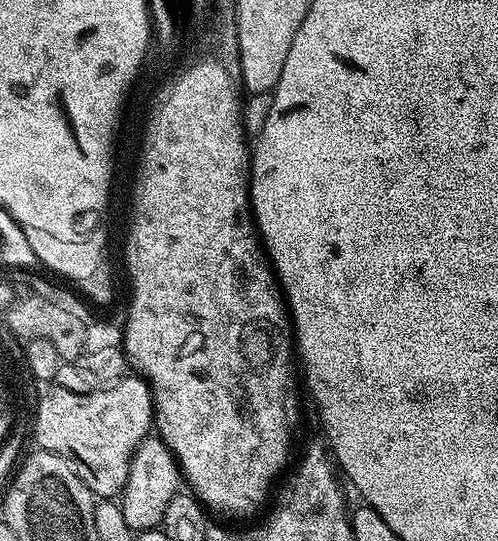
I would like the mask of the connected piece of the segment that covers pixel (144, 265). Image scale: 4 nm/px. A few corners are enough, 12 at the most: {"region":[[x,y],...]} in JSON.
{"region":[[229,76],[148,136],[122,348],[213,514],[292,449]]}

